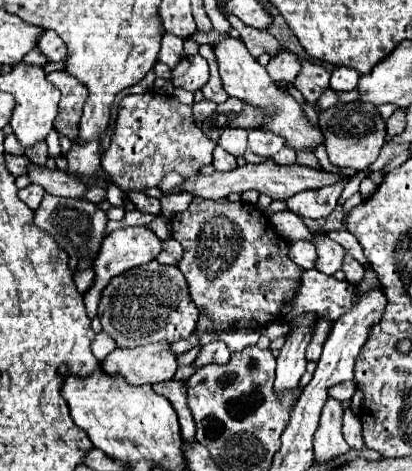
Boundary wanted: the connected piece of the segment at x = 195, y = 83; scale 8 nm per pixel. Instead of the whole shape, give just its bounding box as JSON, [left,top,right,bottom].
[172,55,208,91]

